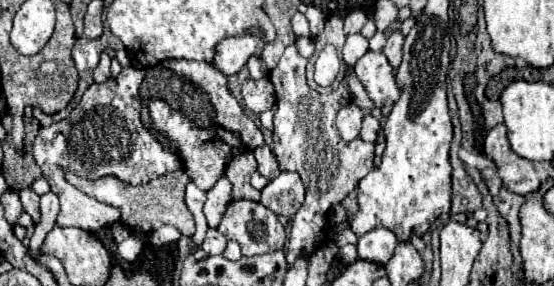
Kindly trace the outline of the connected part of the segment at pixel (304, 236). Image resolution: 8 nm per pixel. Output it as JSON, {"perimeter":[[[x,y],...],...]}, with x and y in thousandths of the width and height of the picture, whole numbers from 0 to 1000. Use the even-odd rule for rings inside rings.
{"perimeter":[[[522,161],[514,182],[511,182],[511,196],[507,196],[507,210],[504,210],[504,224],[489,245],[489,287],[493,287],[493,301],[496,301],[496,336],[500,336],[500,371],[504,371],[504,385],[500,385],[500,399],[496,399],[496,413],[493,413],[493,434],[496,434],[496,448],[493,448],[493,545],[500,552],[500,566],[504,566],[504,587],[511,594],[511,601],[536,601],[540,615],[543,615],[543,629],[547,629],[547,643],[551,643],[551,706],[547,706],[547,720],[536,734],[536,748],[529,755],[529,769],[525,769],[525,825],[522,825],[522,853],[518,853],[518,881],[514,881],[514,895],[518,895],[518,930],[525,937],[529,923],[532,923],[532,909],[536,909],[536,895],[551,895],[551,902],[558,902],[583,846],[590,846],[590,804],[594,804],[594,734],[605,720],[605,713],[612,713],[630,671],[637,671],[641,657],[644,657],[644,643],[648,643],[648,629],[655,622],[655,615],[662,615],[670,594],[673,594],[673,503],[666,503],[666,497],[655,497],[655,490],[637,490],[637,497],[623,497],[623,490],[616,490],[612,483],[612,469],[608,469],[608,448],[605,448],[605,406],[608,406],[608,392],[612,392],[612,378],[616,371],[623,371],[626,357],[634,357],[634,329],[630,329],[630,315],[617,294],[606,287],[608,266],[605,266],[605,280],[601,280],[601,294],[597,301],[576,301],[579,304],[579,325],[569,322],[569,315],[561,315],[558,301],[554,301],[554,287],[551,287],[551,224],[554,224],[554,210],[547,203],[547,196],[540,196],[536,189],[536,175],[532,175],[532,161]]]}

